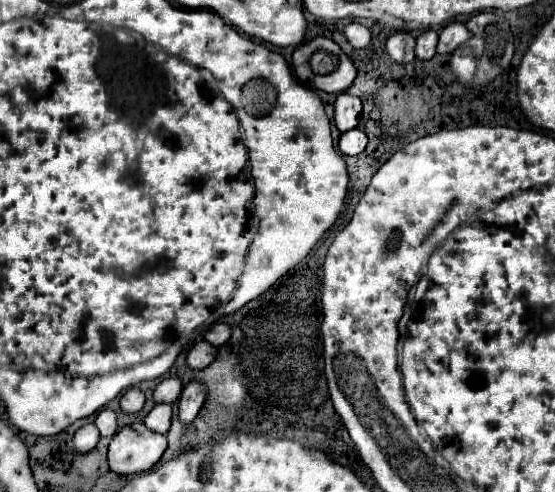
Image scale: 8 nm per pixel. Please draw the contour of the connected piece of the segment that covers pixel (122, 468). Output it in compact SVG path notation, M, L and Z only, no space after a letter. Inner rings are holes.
M142 422L120 428L110 442L108 462L116 474L140 474L150 470L164 454L168 442L164 434L154 434Z

